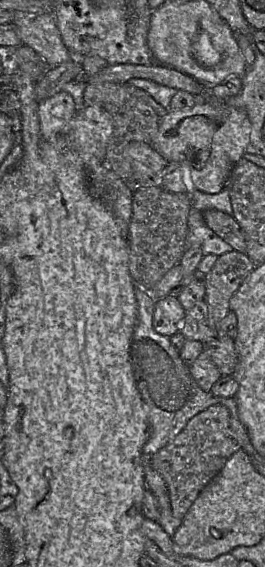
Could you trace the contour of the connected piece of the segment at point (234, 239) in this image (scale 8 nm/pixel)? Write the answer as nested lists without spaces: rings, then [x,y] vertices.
[[[209,209],[203,213],[203,217],[207,226],[234,250],[246,253],[244,233],[232,215],[217,209]]]

